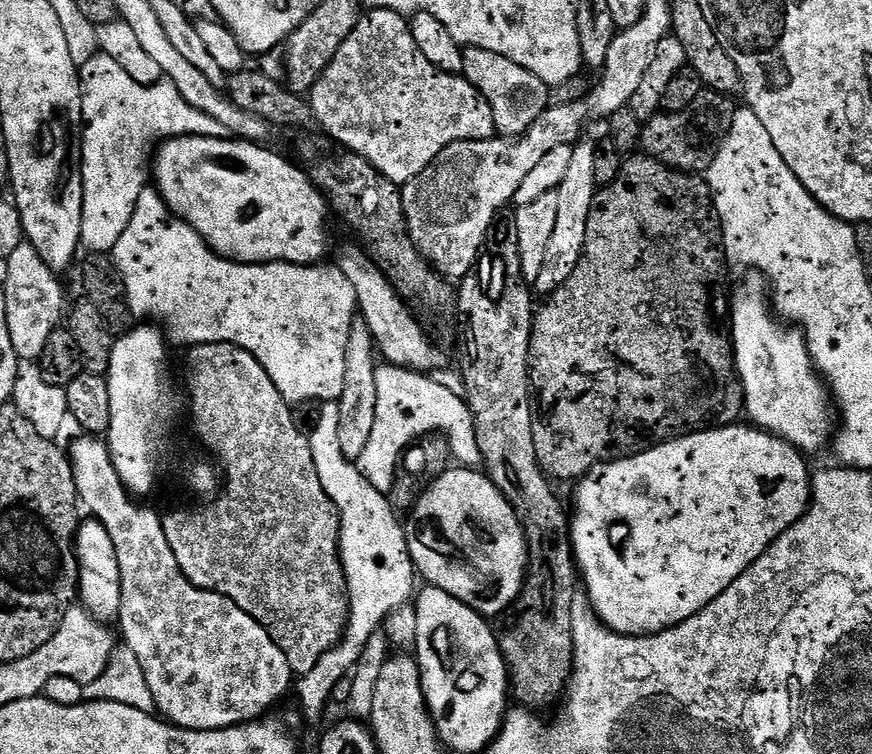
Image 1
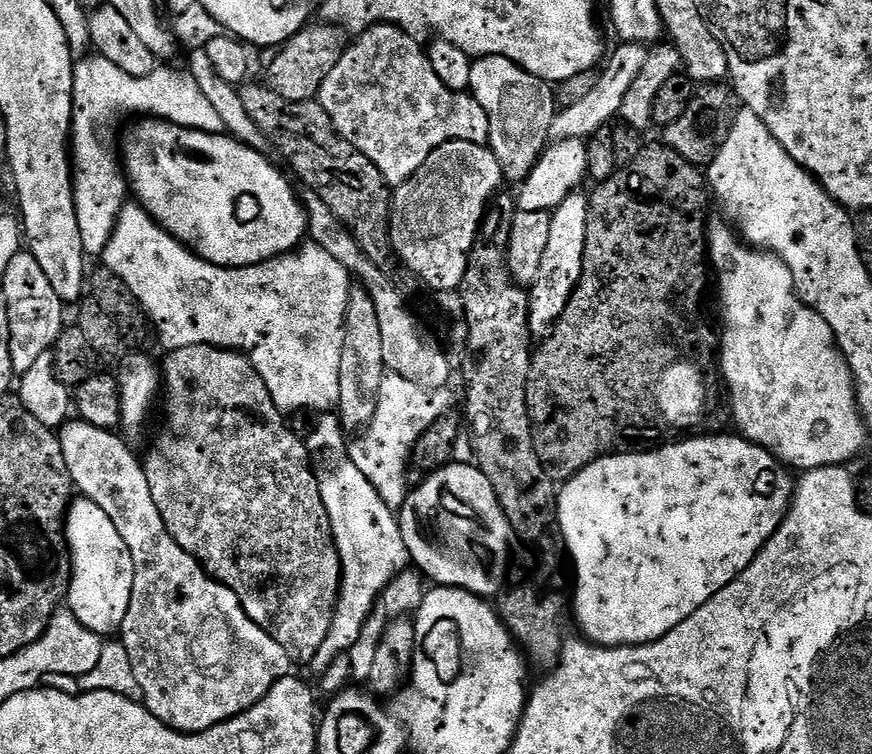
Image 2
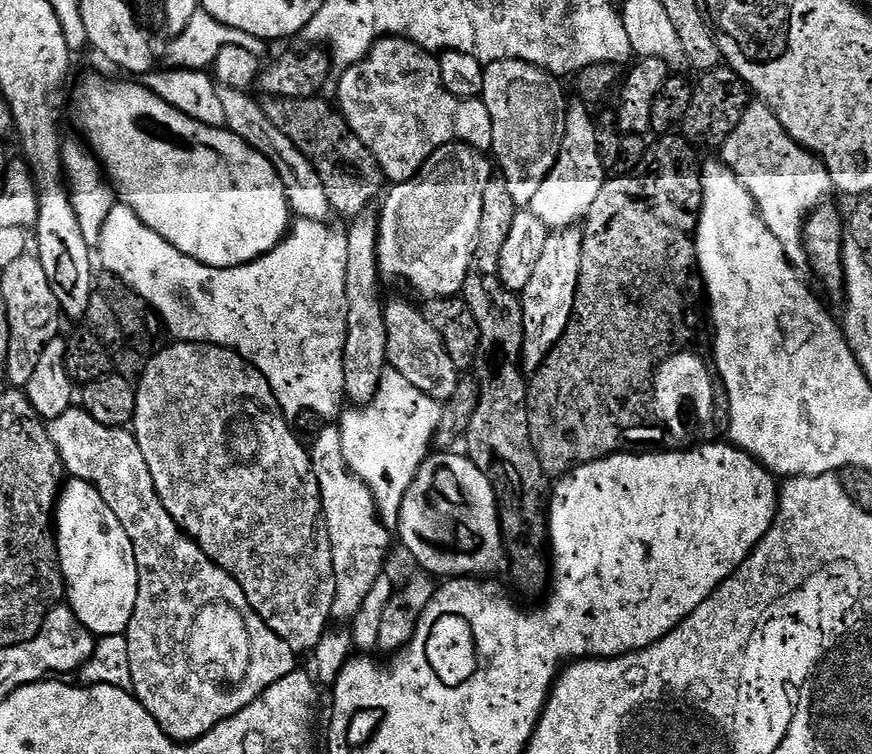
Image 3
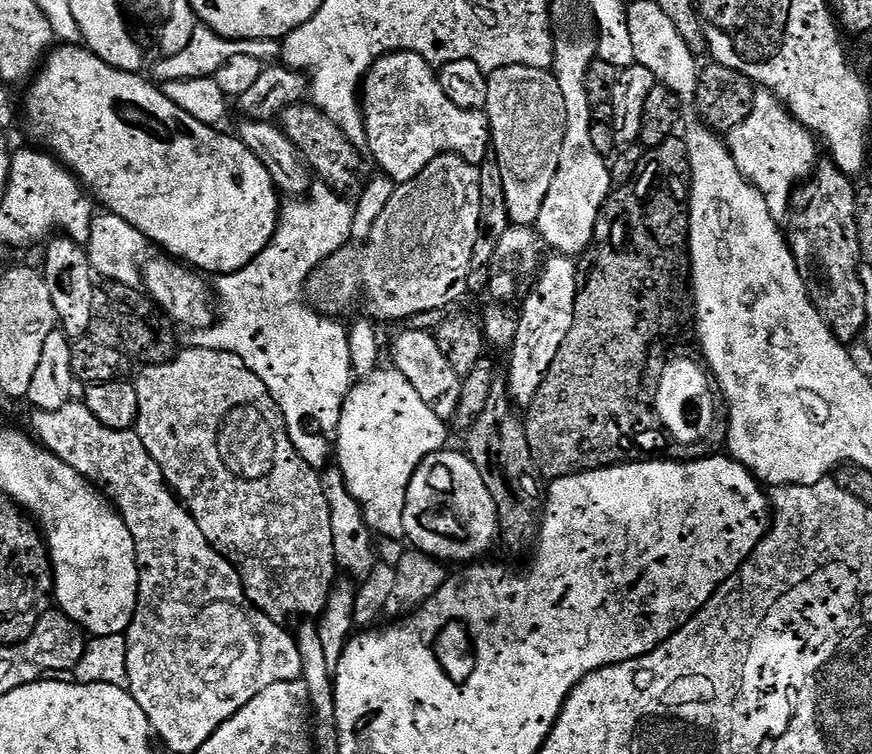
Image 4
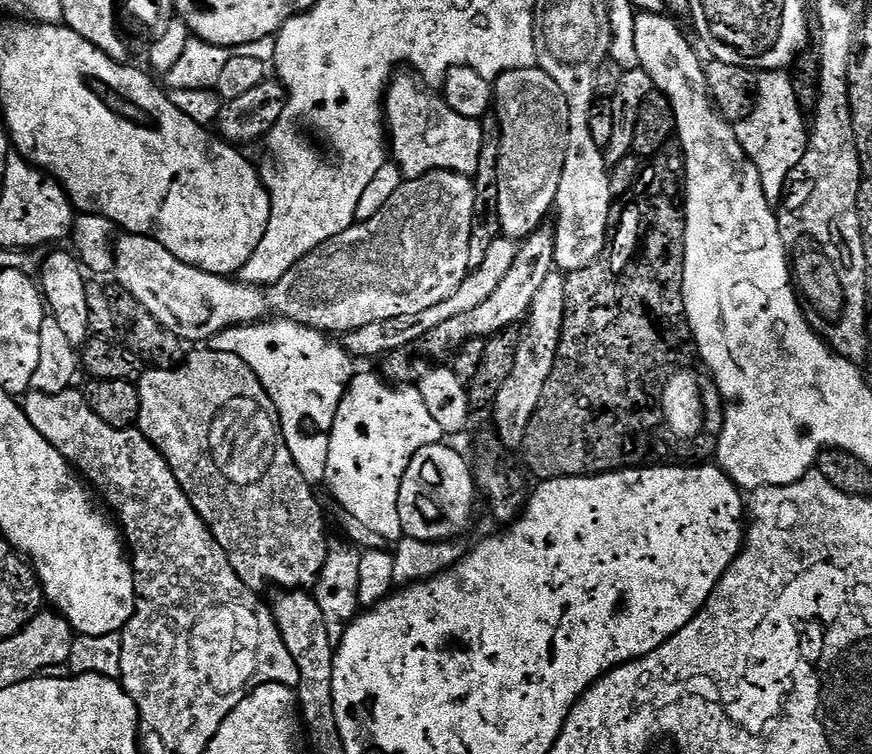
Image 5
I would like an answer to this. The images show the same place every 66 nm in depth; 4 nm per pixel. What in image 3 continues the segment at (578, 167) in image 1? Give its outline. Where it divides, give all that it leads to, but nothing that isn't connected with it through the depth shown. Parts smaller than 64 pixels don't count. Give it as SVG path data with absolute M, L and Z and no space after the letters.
M573 226L556 230L549 235L546 250L542 250L542 259L530 278L530 286L522 293L524 306L524 355L522 367L525 373L535 374L546 362L554 346L564 337L564 331L574 310L576 291L580 285L582 270L582 246L584 234L579 227Z

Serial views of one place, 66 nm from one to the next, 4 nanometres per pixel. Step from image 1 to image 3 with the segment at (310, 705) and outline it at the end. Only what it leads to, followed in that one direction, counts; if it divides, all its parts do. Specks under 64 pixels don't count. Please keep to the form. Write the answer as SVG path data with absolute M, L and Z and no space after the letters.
M326 424L310 446L312 469L318 478L323 500L324 521L330 534L335 570L335 598L332 617L350 622L360 610L377 578L383 575L384 562L392 546L390 530L381 523L369 488L353 474L342 451L340 429Z

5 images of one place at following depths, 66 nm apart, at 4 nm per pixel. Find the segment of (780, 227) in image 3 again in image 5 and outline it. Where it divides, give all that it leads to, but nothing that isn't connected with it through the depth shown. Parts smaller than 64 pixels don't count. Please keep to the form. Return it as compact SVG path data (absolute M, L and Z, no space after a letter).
M785 69L764 72L760 80L760 97L756 101L756 109L735 125L738 142L745 154L755 162L762 182L777 194L783 193L784 181L790 170L794 170L794 166L802 162L810 143L810 132L806 124L804 128L804 116L796 101L796 88L788 75Z

